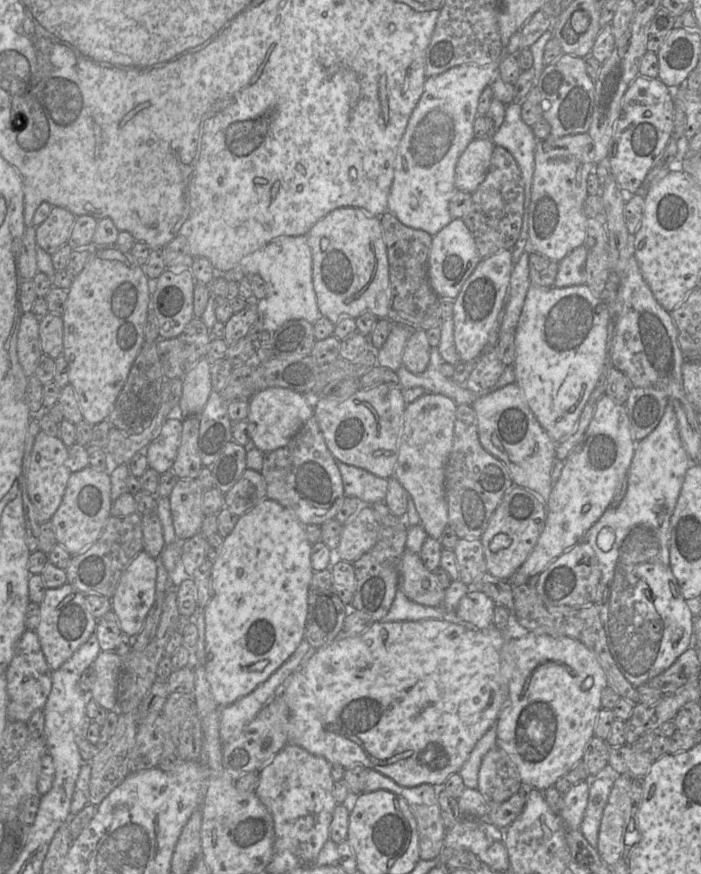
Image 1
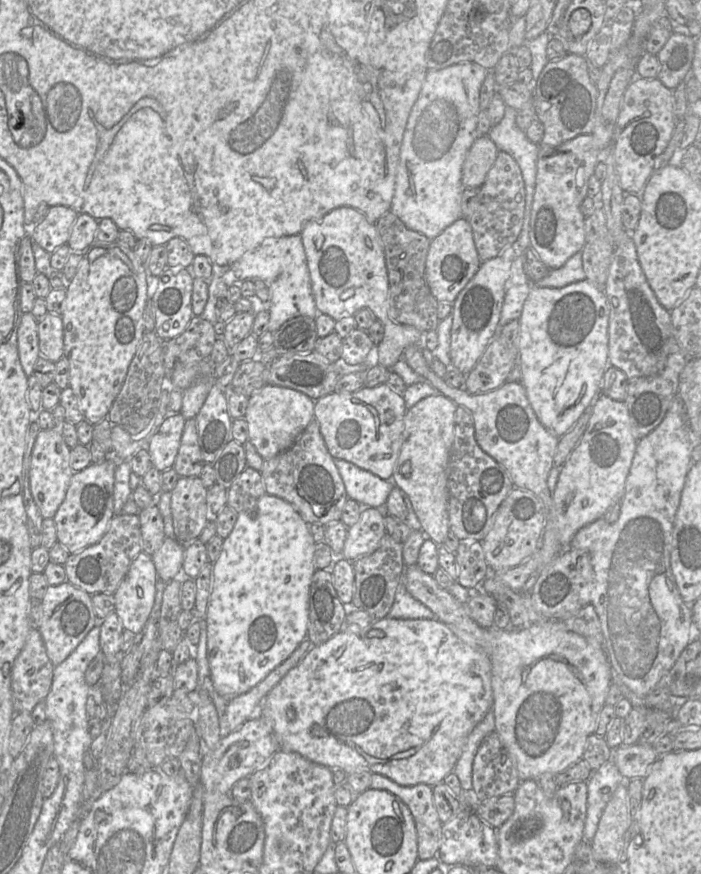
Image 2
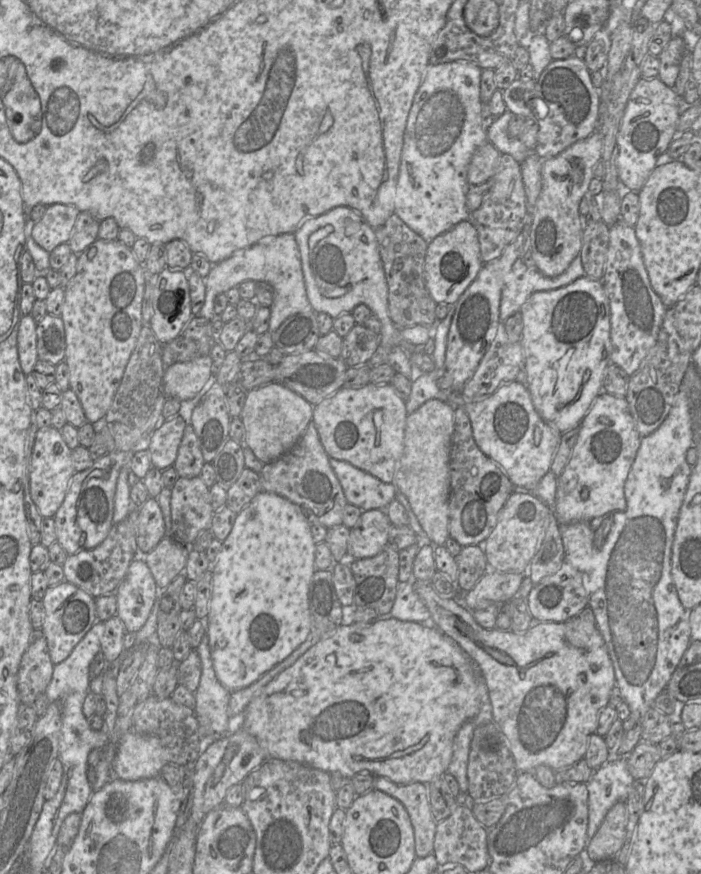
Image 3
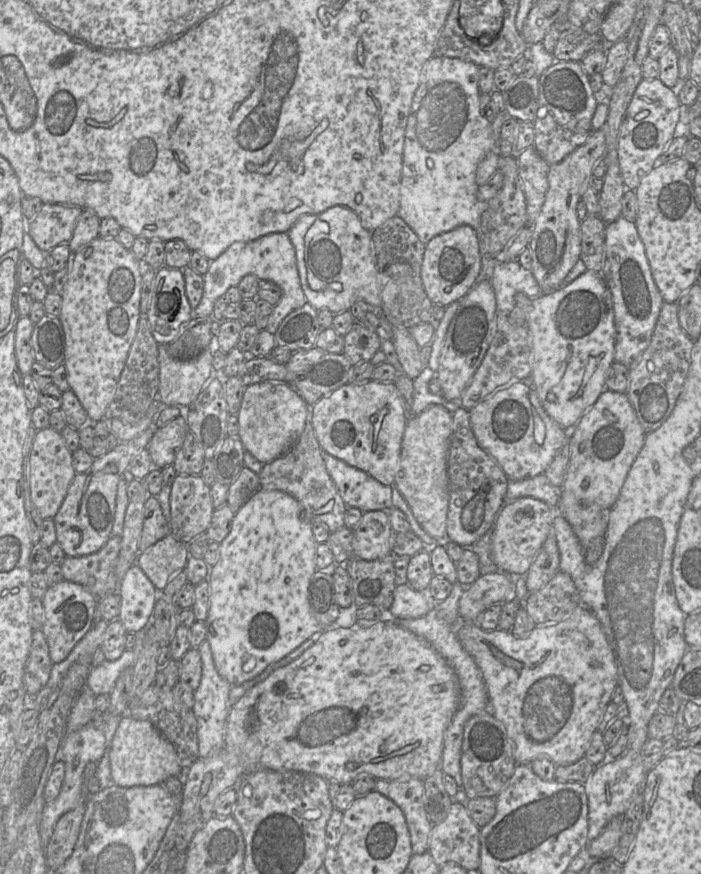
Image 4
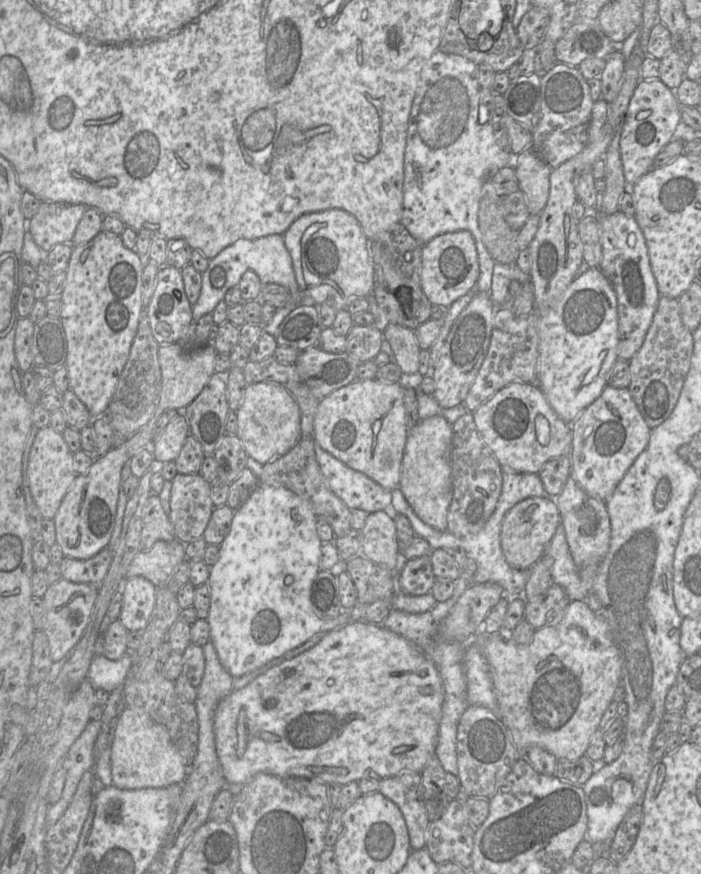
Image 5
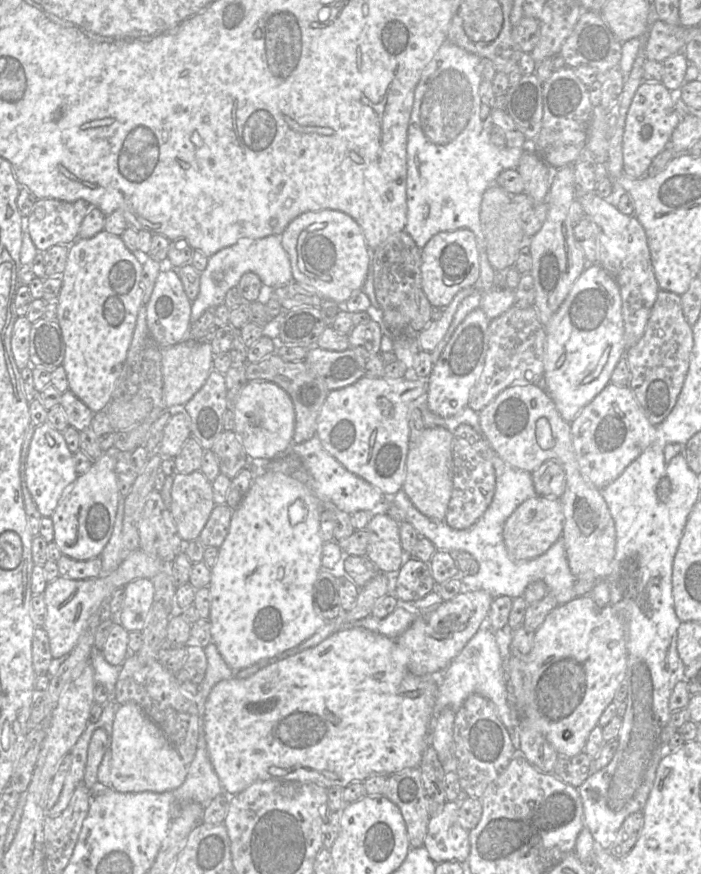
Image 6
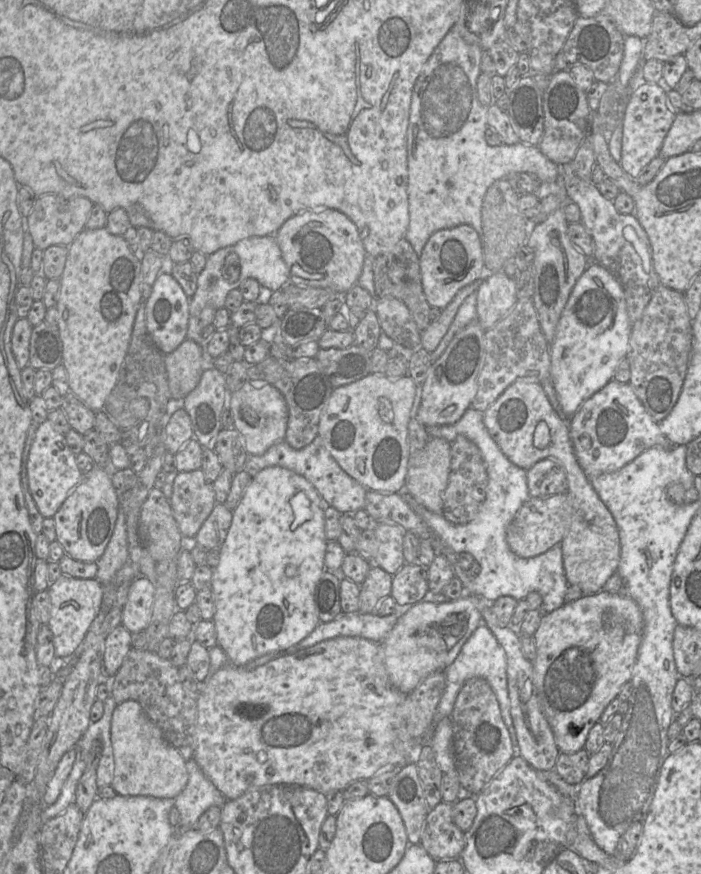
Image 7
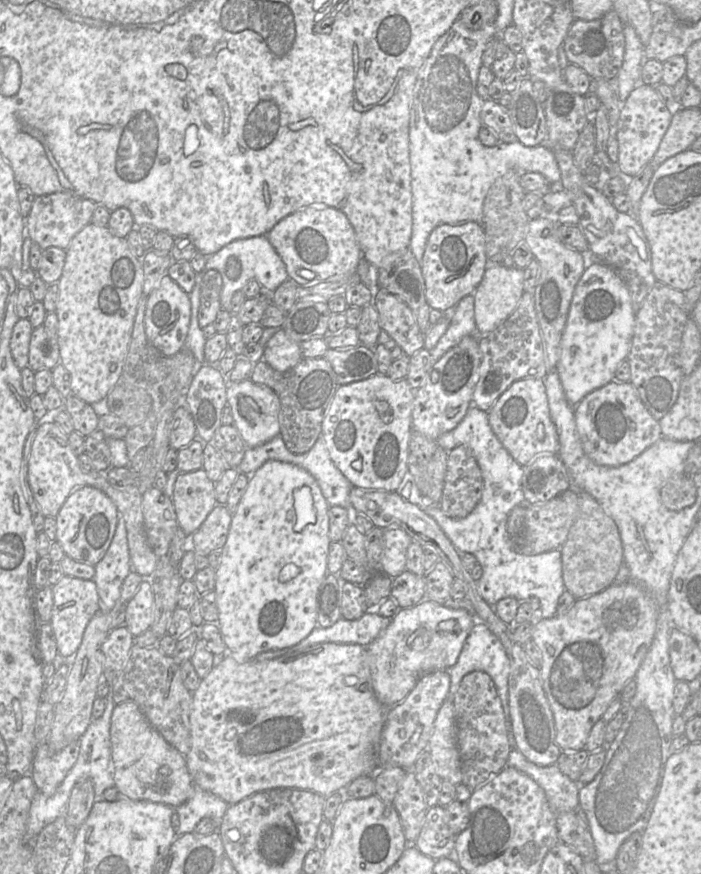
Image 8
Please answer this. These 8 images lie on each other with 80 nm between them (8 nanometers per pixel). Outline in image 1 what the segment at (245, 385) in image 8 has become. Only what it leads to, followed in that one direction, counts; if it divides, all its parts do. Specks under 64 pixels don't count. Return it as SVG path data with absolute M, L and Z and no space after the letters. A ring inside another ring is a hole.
M271 387L258 391L249 401L247 420L254 445L263 453L286 446L305 422L314 415L314 403L310 396L289 388Z

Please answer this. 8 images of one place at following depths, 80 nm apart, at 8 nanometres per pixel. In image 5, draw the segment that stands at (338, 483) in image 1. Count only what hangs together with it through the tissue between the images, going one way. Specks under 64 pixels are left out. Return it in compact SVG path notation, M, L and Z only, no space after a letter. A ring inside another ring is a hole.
M302 437L285 455L266 463L259 476L259 484L282 485L309 502L313 512L324 518L332 527L335 538L342 537L351 528L351 510L326 485L315 454L313 437Z

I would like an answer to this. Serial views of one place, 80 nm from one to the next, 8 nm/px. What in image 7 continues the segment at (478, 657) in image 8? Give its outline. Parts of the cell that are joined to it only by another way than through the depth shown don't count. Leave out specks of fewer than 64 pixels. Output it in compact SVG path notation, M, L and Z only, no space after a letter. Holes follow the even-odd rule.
M480 623L472 635L462 646L454 662L444 672L446 686L434 714L434 727L445 717L451 717L457 695L463 684L474 677L485 679L494 691L499 703L503 721L509 731L514 749L518 750L518 740L510 712L510 700L507 687L507 660L503 647L499 644L494 634L486 626Z

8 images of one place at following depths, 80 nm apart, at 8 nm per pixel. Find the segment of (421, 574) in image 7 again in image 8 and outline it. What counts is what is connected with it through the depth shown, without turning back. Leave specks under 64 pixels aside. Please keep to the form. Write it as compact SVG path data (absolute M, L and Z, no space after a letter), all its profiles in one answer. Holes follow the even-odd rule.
M405 569L392 580L391 596L400 608L409 608L421 602L425 595L426 579Z

